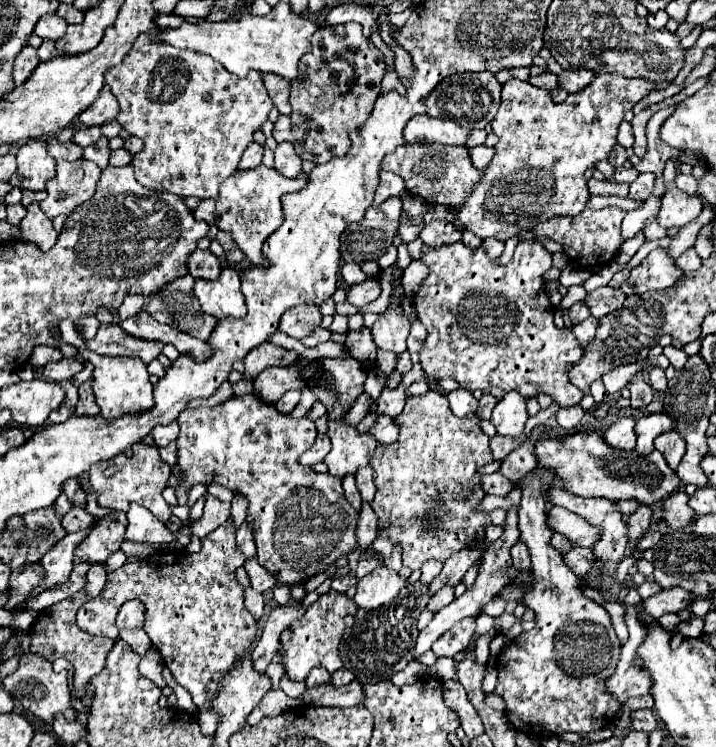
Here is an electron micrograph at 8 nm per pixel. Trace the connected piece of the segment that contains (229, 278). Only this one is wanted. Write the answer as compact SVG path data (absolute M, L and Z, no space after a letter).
M229 265L223 267L221 275L213 281L195 279L193 293L201 303L201 309L217 319L243 317L247 313L239 273Z

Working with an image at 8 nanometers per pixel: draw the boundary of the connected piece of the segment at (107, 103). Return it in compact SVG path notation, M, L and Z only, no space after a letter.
M105 85L101 89L101 95L95 99L95 103L91 107L87 107L79 119L85 127L93 127L93 125L105 125L109 121L113 121L117 117L119 111L119 103L115 99L115 95L111 93L111 89Z

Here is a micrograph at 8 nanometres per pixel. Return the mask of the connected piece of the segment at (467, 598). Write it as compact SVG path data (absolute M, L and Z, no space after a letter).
M511 509L507 511L507 521L503 525L503 535L485 551L483 555L483 565L479 567L479 575L477 575L477 581L471 589L467 589L459 599L455 599L451 605L443 607L443 611L437 611L437 615L433 617L433 621L419 633L417 637L417 643L415 643L415 653L417 655L423 655L425 651L431 649L431 645L445 633L449 631L457 621L461 621L463 617L477 617L481 613L481 609L495 597L495 591L499 591L499 587L503 587L503 567L505 565L511 565L511 555L509 555L509 549L511 545L519 539L519 529L517 529L517 509Z

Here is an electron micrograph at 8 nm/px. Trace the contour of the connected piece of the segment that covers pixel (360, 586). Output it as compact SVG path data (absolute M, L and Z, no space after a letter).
M381 565L357 583L357 593L355 593L353 601L361 609L367 609L367 611L377 609L377 607L389 603L391 599L395 599L399 595L399 591L405 587L405 583L407 581L401 579L397 571L391 571L385 565Z

